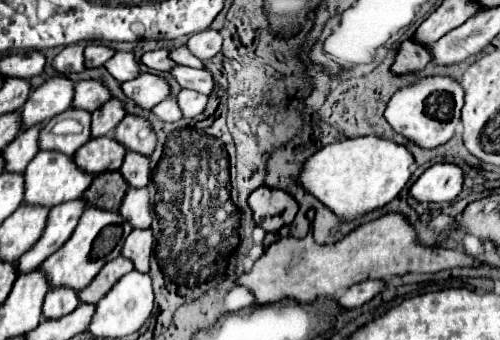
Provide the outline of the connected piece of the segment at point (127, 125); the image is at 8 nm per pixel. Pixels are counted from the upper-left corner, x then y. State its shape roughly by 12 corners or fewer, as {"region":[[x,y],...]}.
{"region":[[128,114],[114,138],[128,150],[150,156],[156,132],[146,118]]}

